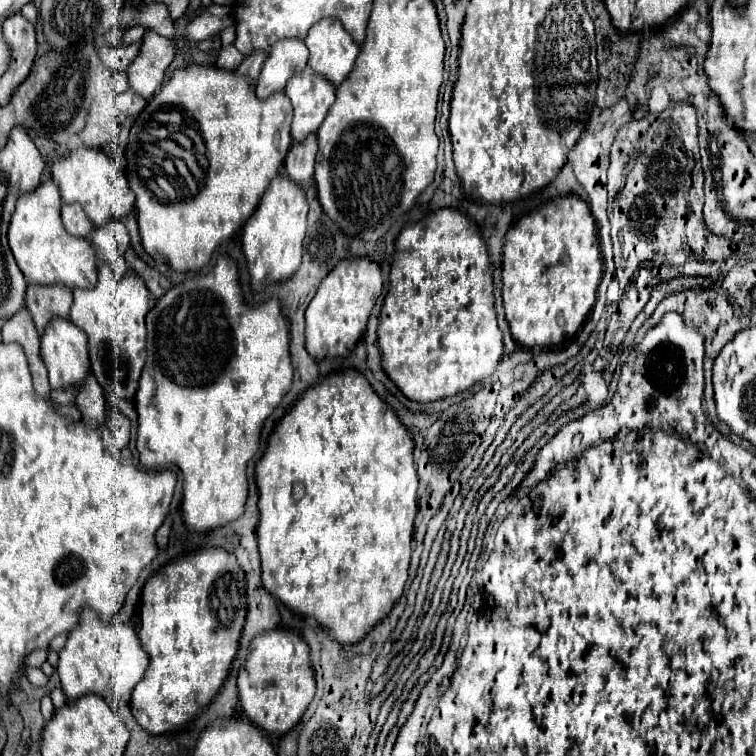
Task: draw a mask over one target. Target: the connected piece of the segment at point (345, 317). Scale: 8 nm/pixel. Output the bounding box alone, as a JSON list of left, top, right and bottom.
[306,258,382,358]

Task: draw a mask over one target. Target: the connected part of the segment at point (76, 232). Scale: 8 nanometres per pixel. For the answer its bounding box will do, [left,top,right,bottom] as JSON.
[62,204,94,238]

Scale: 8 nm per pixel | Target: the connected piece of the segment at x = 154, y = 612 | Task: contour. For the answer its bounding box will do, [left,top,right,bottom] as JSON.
[130,548,246,734]

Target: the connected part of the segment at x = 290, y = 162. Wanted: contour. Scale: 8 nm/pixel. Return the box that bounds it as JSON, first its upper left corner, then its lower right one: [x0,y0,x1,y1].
[284,134,318,184]

